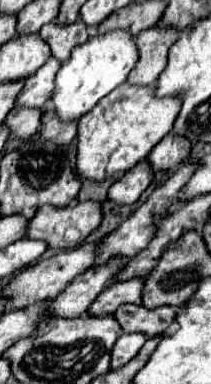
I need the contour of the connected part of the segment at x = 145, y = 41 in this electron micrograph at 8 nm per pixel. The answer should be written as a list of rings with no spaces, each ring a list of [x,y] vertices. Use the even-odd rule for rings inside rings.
[[[156,26],[140,32],[136,38],[138,62],[126,82],[134,86],[152,86],[158,74],[164,70],[168,48],[176,42],[176,38],[176,30],[158,30]]]

